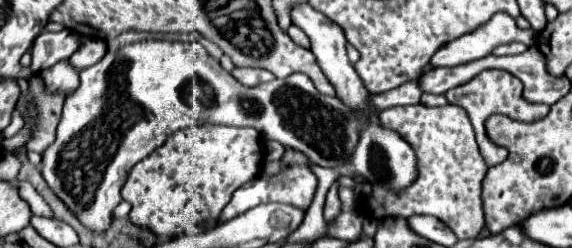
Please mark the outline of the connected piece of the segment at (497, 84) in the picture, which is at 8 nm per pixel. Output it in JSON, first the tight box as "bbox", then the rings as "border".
{"bbox":[446,70,548,166],"border":[[[484,70],[478,76],[474,76],[470,82],[448,90],[446,98],[448,98],[450,104],[462,106],[468,112],[468,116],[472,120],[472,126],[474,126],[474,132],[476,132],[480,154],[484,156],[488,166],[496,166],[496,164],[504,162],[506,156],[508,156],[508,150],[502,148],[502,146],[496,146],[486,134],[486,120],[490,116],[504,114],[504,116],[508,116],[512,120],[518,120],[518,122],[536,122],[536,120],[540,120],[548,114],[548,108],[542,108],[540,104],[530,104],[522,98],[522,82],[516,76],[508,74],[506,70]]]}

